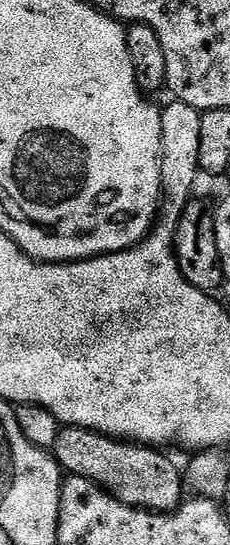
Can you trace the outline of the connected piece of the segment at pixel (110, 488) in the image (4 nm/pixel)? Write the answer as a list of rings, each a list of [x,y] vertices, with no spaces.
[[[61,427],[54,459],[68,476],[81,476],[110,493],[118,502],[149,512],[170,513],[186,496],[181,469],[156,446],[134,444],[123,438],[104,436],[89,428]]]

